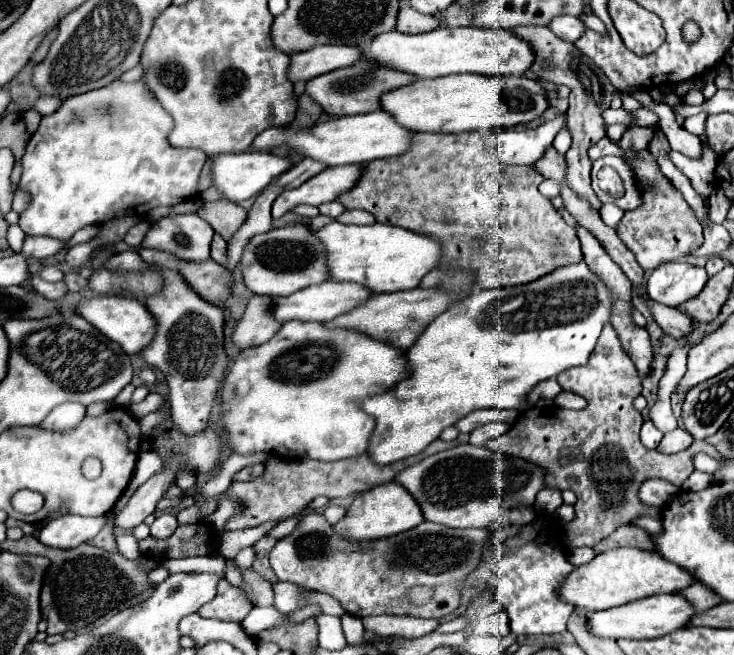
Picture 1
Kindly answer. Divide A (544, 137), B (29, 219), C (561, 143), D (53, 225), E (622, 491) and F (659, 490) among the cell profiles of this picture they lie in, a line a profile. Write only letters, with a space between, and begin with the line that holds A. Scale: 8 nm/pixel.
A
B D
C
E
F

